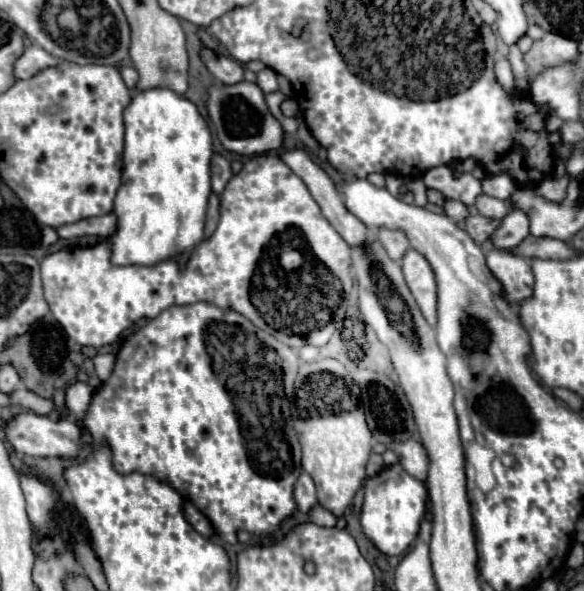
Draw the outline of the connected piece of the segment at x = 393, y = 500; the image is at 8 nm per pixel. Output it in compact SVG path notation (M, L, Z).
M400 464L390 466L380 474L380 478L368 478L364 482L364 502L360 512L360 524L366 538L384 554L400 556L414 542L420 522L426 510L426 484L412 478Z

